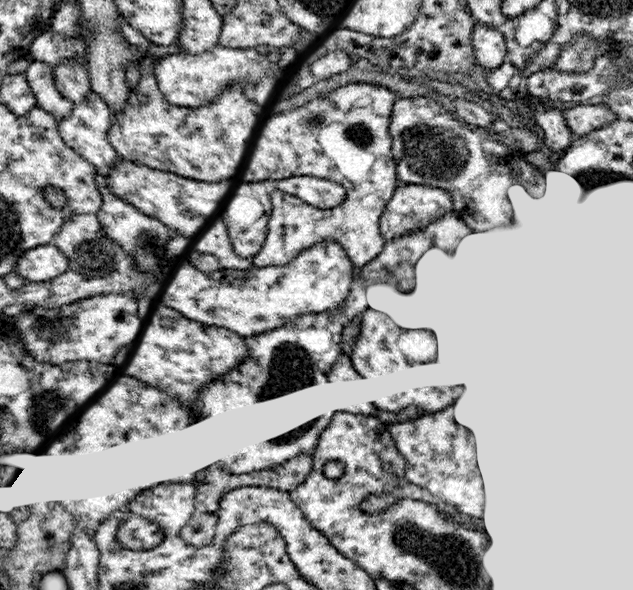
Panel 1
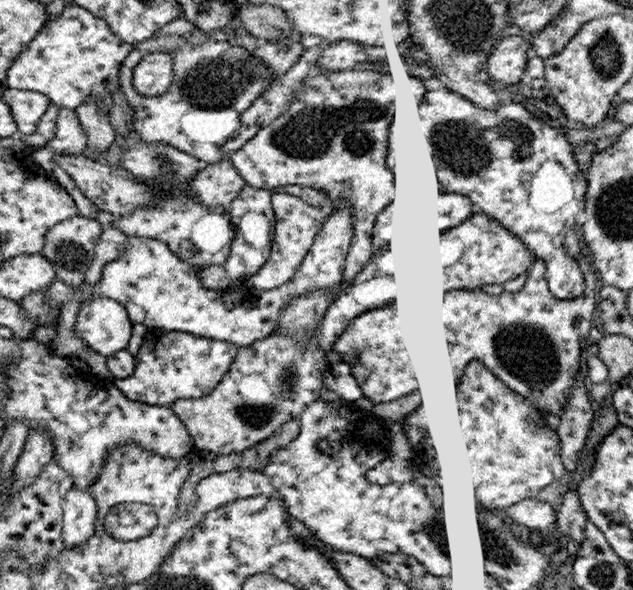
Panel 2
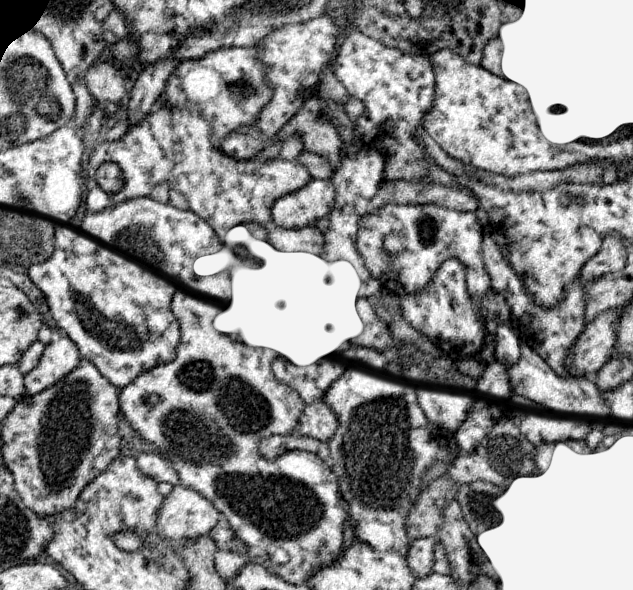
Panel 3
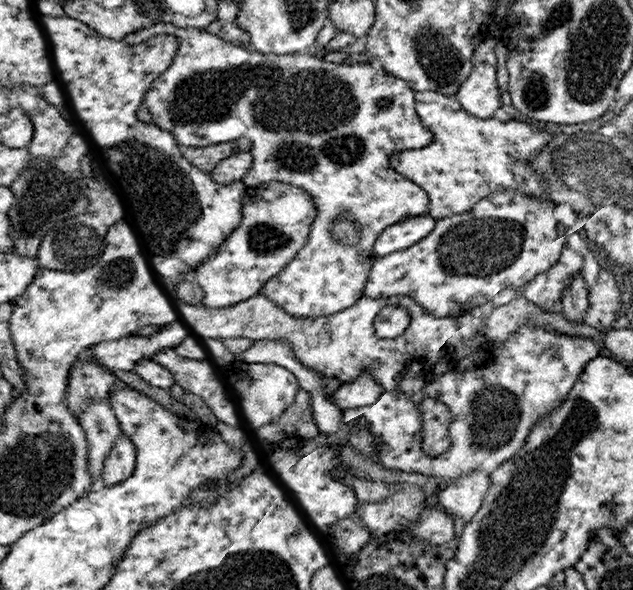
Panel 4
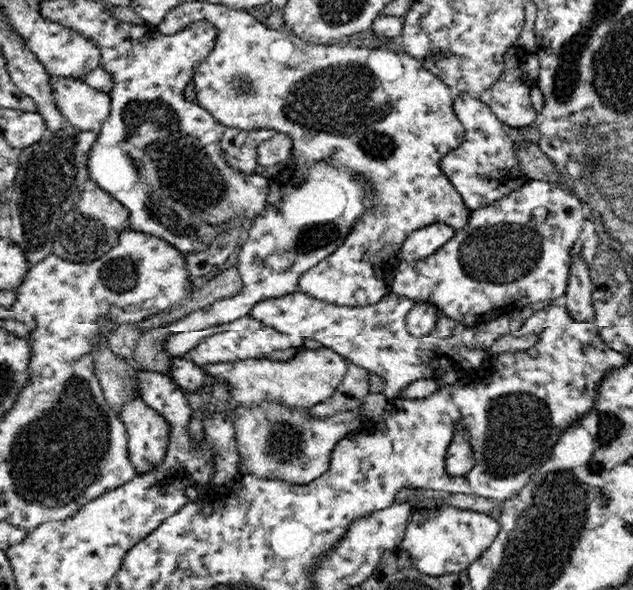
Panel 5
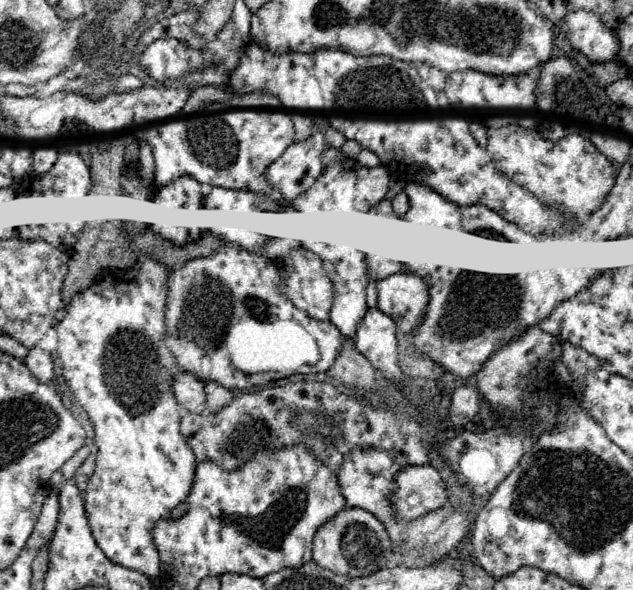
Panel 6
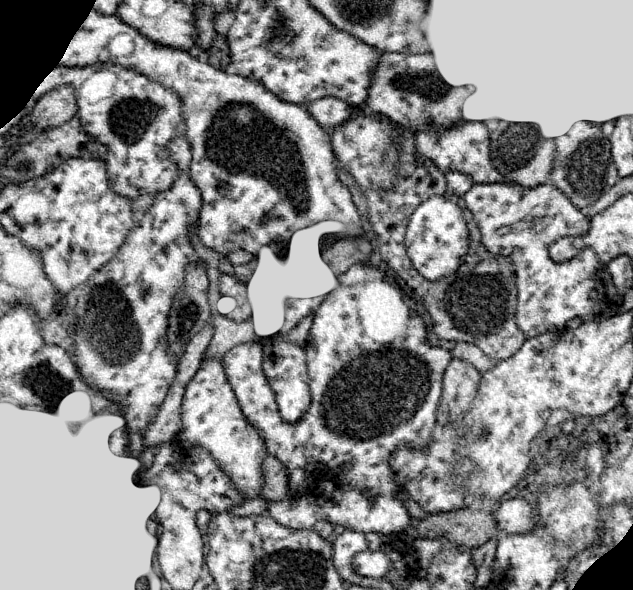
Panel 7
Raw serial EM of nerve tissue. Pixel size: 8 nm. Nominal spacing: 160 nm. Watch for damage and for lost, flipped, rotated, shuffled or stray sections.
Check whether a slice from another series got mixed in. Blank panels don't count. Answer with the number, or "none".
none

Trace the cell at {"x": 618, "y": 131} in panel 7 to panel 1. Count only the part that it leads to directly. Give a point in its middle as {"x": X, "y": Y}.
{"x": 17, "y": 92}

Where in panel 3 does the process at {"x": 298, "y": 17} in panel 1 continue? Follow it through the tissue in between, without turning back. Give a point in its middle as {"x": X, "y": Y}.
{"x": 120, "y": 497}

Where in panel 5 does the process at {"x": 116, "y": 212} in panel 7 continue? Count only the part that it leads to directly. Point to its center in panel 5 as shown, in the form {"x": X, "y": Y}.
{"x": 444, "y": 541}

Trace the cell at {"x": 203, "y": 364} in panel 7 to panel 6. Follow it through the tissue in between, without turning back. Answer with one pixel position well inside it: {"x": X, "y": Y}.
{"x": 218, "y": 131}

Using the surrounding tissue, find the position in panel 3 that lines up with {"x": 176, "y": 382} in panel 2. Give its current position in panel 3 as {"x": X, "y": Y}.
{"x": 471, "y": 297}

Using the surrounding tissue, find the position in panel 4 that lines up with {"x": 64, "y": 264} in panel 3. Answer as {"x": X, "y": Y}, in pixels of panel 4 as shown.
{"x": 529, "y": 166}

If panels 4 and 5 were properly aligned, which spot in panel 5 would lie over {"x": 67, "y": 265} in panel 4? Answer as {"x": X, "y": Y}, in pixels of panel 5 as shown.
{"x": 72, "y": 260}

